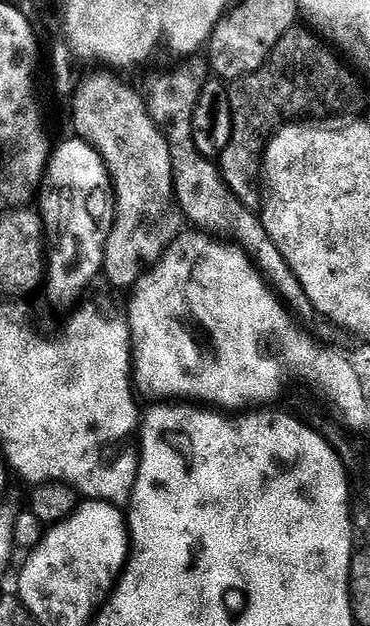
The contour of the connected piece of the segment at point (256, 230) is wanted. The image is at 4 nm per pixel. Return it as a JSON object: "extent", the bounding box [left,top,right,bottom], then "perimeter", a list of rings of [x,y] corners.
{"extent":[163,126,312,313],"perimeter":[[[167,126],[163,136],[172,154],[172,172],[175,175],[175,199],[188,225],[196,224],[198,231],[210,234],[223,242],[238,246],[256,269],[265,277],[266,283],[278,295],[283,295],[286,307],[292,313],[312,311],[309,298],[293,270],[285,262],[281,250],[273,246],[273,238],[265,230],[262,219],[246,209],[230,191],[220,175],[218,167],[204,157],[194,146],[194,126]]]}

